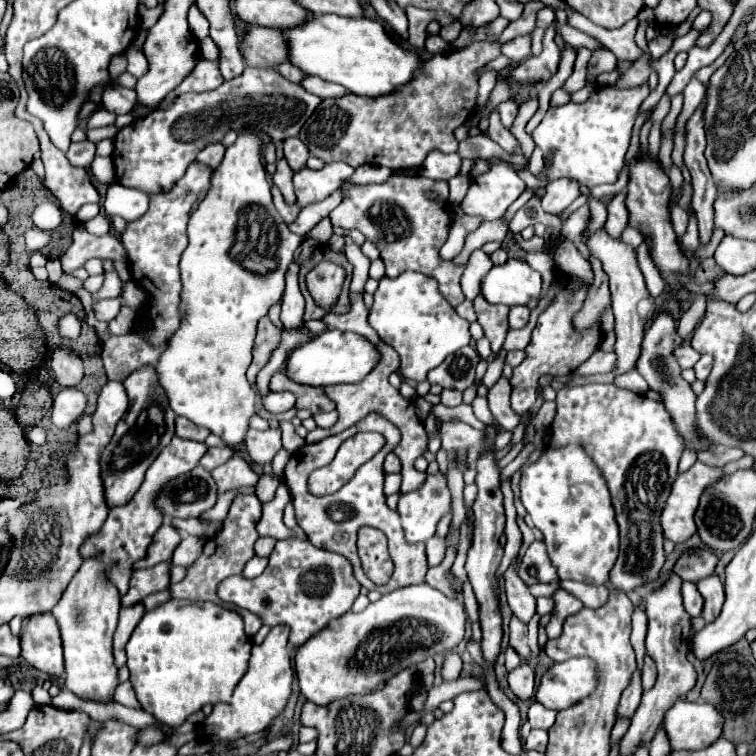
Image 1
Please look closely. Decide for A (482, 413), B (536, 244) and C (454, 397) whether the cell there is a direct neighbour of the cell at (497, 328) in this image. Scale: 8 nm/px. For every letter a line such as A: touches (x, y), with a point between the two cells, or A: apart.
A: apart
B: apart
C: apart

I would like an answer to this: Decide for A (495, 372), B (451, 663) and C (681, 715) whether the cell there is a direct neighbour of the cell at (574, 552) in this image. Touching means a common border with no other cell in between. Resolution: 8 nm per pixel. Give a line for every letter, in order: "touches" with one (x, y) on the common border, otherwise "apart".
A: apart
B: apart
C: apart

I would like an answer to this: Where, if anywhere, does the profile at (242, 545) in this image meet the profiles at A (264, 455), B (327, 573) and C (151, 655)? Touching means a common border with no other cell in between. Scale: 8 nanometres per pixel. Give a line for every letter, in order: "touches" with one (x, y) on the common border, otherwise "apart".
A: apart
B: touches (220, 583)
C: touches (196, 601)

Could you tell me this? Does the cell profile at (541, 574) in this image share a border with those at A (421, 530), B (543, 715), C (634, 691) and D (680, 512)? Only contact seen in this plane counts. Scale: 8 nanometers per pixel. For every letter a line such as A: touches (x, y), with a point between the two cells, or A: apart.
A: apart
B: apart
C: apart
D: apart

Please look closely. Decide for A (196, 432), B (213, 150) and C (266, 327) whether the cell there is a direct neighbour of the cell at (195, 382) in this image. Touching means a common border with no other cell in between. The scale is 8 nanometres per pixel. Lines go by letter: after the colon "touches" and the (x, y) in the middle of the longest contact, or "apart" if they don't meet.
A: touches (195, 423)
B: touches (221, 160)
C: touches (254, 339)

